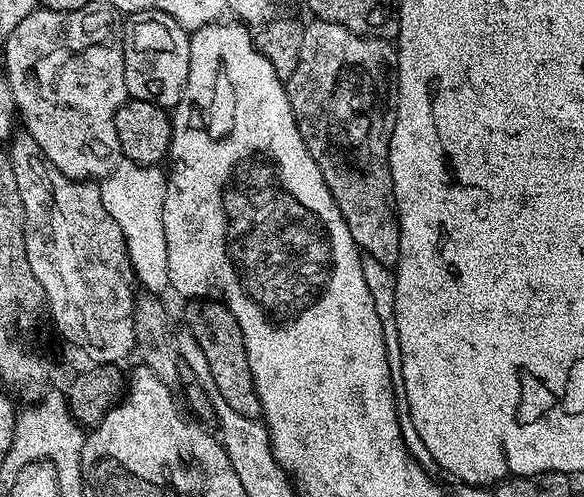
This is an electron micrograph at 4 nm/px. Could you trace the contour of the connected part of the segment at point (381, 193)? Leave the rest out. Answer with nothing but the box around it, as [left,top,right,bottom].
[285,19,399,267]

